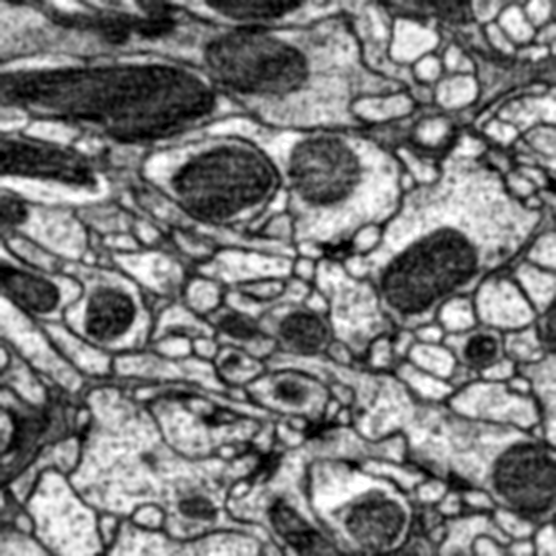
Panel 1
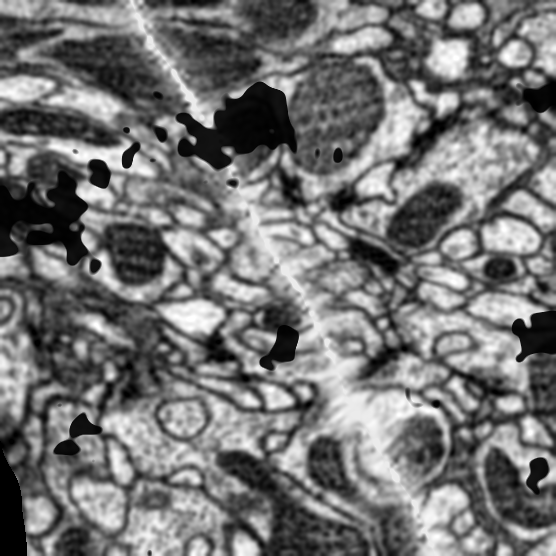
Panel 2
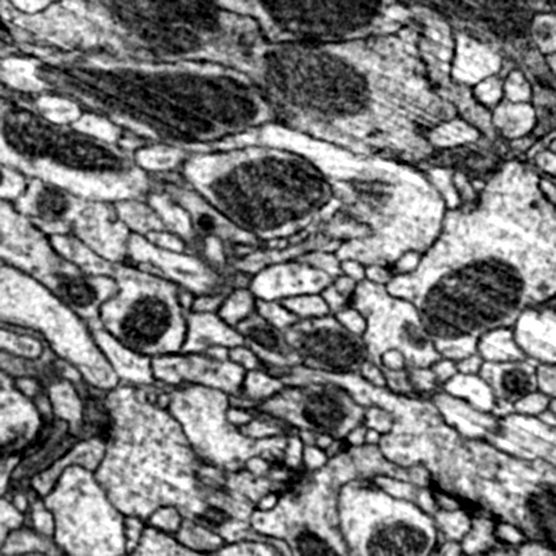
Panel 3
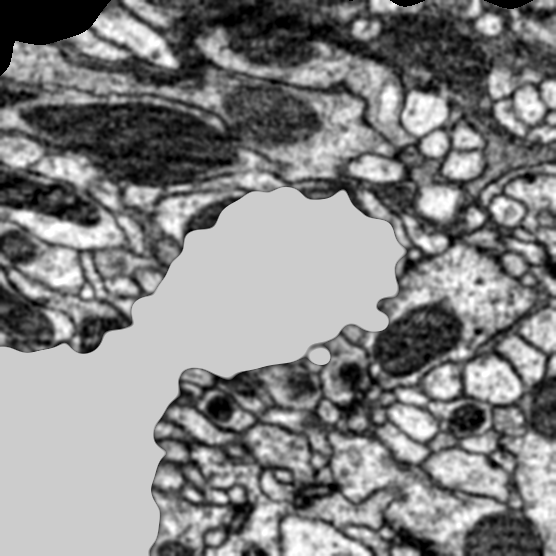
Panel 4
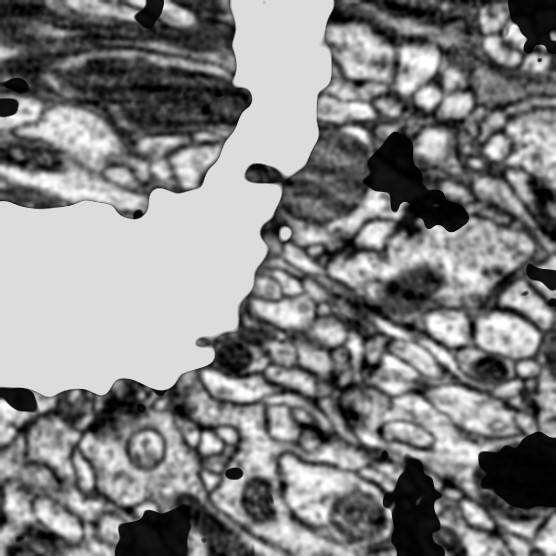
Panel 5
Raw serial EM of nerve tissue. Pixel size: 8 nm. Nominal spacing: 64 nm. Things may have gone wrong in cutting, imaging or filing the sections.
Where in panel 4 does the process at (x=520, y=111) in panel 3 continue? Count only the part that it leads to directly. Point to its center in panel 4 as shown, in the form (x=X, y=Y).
(x=462, y=166)

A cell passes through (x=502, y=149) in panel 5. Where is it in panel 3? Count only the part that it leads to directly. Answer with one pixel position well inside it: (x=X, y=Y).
(x=550, y=163)

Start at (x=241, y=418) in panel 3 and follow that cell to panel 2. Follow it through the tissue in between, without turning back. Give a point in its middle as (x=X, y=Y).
(x=224, y=368)

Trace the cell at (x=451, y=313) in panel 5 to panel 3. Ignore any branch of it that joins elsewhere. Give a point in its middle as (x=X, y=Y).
(x=499, y=345)

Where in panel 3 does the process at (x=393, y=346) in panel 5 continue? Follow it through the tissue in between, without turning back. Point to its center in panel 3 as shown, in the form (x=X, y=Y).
(x=470, y=388)

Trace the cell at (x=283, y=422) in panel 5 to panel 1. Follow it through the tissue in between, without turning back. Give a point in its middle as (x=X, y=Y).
(x=289, y=437)

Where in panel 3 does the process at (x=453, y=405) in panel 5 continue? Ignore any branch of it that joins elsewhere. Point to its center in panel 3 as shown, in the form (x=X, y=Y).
(x=523, y=436)

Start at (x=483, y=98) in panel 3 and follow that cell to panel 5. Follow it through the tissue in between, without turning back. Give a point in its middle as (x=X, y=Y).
(x=428, y=96)

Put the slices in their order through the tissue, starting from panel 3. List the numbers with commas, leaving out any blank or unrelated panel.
3, 1, 4, 2, 5

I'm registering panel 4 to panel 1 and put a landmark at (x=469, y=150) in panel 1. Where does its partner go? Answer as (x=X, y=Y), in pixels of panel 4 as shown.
(x=474, y=221)

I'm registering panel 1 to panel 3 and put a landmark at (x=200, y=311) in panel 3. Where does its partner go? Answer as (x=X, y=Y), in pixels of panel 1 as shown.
(x=162, y=305)

